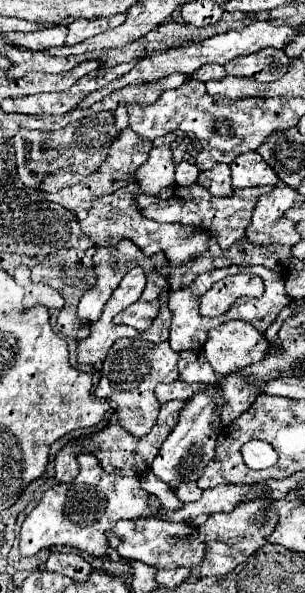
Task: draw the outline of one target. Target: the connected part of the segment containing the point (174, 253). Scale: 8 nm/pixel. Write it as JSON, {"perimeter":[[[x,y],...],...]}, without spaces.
{"perimeter":[[[130,183],[128,187],[118,189],[112,195],[104,195],[104,197],[96,199],[88,211],[88,217],[84,221],[80,221],[84,235],[90,237],[96,245],[116,245],[120,239],[130,239],[146,253],[146,257],[150,257],[158,251],[164,251],[172,265],[186,263],[186,261],[198,257],[208,247],[208,237],[204,233],[196,231],[194,227],[184,227],[184,225],[174,225],[174,223],[162,225],[162,223],[148,221],[146,217],[142,217],[140,209],[134,205],[136,195],[140,195],[140,189],[136,183]]]}

